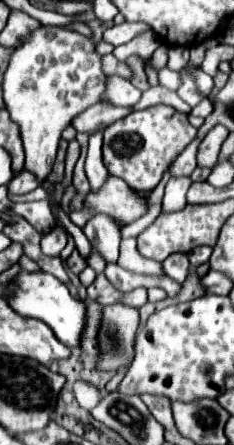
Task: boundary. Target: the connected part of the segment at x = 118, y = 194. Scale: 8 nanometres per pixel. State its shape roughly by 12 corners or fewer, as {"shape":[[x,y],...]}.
{"shape":[[108,175],[90,191],[84,207],[70,214],[83,228],[92,213],[106,213],[124,225],[148,211],[122,179]]}

